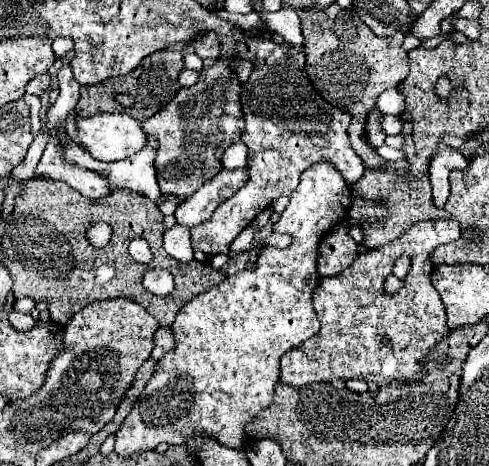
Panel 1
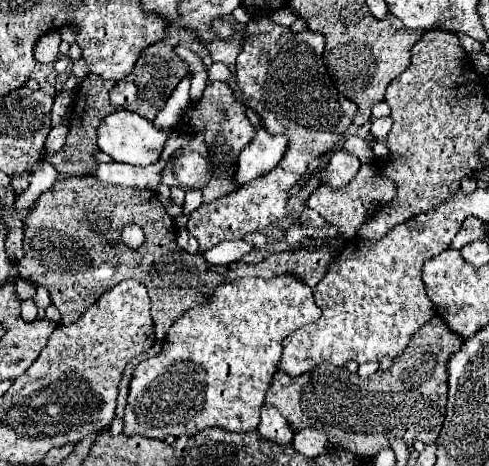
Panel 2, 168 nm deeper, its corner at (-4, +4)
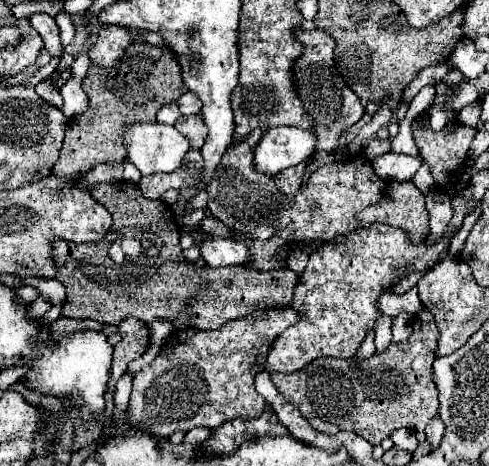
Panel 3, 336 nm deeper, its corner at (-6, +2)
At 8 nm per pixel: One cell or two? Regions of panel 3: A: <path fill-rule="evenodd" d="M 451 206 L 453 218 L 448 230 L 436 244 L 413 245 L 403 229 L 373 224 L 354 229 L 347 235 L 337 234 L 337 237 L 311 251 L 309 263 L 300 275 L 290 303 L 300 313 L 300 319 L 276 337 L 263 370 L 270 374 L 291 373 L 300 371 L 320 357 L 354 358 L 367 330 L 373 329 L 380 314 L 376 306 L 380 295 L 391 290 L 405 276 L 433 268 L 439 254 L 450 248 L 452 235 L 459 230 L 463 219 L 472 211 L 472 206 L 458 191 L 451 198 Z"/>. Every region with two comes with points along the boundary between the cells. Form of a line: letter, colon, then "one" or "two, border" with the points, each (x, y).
A: one

